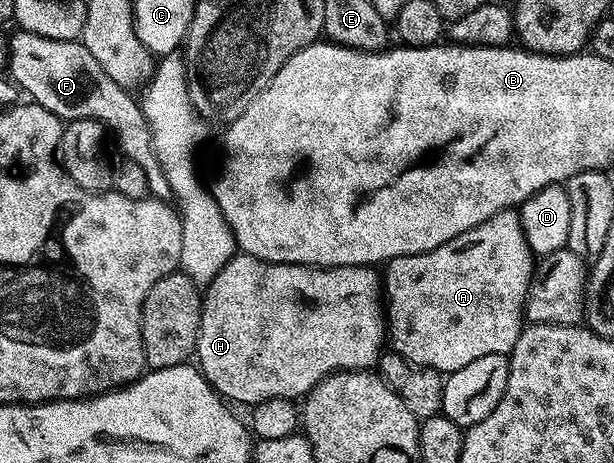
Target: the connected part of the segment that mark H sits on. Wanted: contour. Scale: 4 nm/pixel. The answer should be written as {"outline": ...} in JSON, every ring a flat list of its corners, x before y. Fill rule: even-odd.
{"outline":[[237,252,220,269,218,276,212,282,207,283,202,294,202,301,204,307,200,317,194,362,217,394,232,404,237,404,236,402,255,404,271,398,303,399,329,374,337,374,340,370,367,370,375,367,385,349,383,346,386,346,386,306,382,301,382,278,371,266,327,267,286,264,285,262,263,262,249,254]]}

